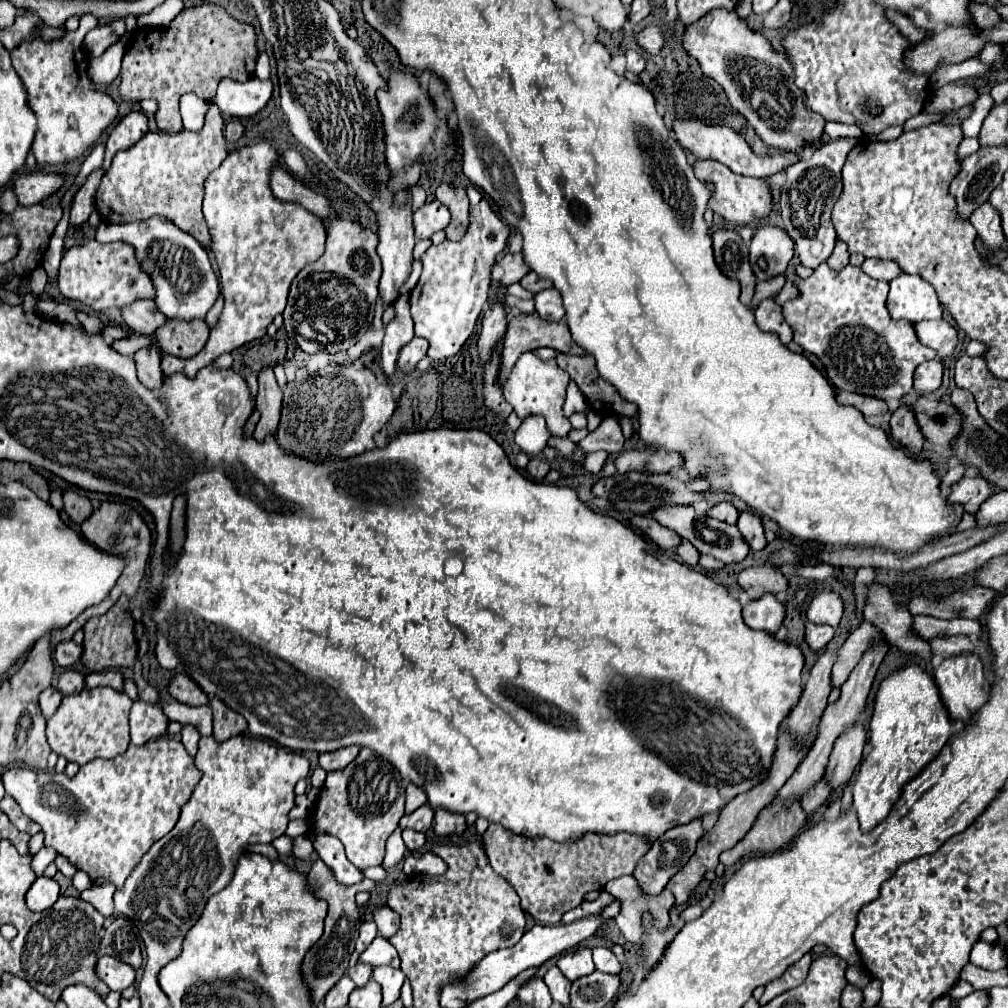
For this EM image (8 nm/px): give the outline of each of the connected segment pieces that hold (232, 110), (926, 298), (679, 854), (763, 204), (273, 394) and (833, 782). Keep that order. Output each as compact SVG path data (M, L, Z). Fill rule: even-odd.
M224 78L218 86L218 94L214 102L222 110L222 114L236 116L236 118L248 118L260 112L266 102L272 96L272 82L250 78L246 82L236 82L230 78Z
M902 274L890 282L888 312L892 318L910 322L940 320L944 316L934 288L924 278L912 274Z
M692 820L690 824L684 824L684 826L676 826L672 830L668 830L664 836L660 836L654 846L648 850L648 854L638 862L636 870L634 870L633 876L636 879L641 890L644 890L646 894L660 894L665 888L668 880L674 874L684 868L684 864L690 860L690 856L694 854L696 850L696 842L700 840L700 836L704 834L702 826L700 826L700 820Z
M696 160L694 172L700 180L708 180L714 184L714 194L712 194L708 206L716 214L720 214L724 220L728 220L736 226L746 226L746 224L752 224L756 220L766 218L772 212L772 194L770 194L770 182L768 180L732 174L732 170L724 164L720 164L718 160Z
M266 368L258 374L258 396L256 396L256 410L260 412L260 422L256 424L254 438L262 442L266 436L274 436L278 422L280 422L280 408L282 408L282 390L276 384L272 368Z
M858 720L852 730L848 730L836 740L834 750L830 754L830 762L826 766L826 784L830 786L830 790L844 786L852 778L856 766L862 760L864 742L866 732L862 728L862 720Z

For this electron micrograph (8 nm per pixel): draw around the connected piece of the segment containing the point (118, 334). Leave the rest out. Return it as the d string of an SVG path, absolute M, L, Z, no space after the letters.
M107 326L100 334L103 336L105 342L110 345L116 339L130 336L133 334L133 331L131 329L123 330L119 327Z

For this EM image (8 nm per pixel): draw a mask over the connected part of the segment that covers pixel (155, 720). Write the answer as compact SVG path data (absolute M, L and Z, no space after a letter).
M136 700L130 710L130 736L134 746L142 746L152 738L168 734L170 720L164 716L162 702Z

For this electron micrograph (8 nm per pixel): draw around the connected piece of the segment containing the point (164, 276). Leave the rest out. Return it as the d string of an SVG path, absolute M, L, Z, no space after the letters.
M164 216L124 224L100 222L100 226L96 228L96 240L104 244L126 240L136 248L136 258L140 260L142 268L152 276L156 286L156 304L166 314L166 318L204 320L204 316L220 296L220 280L210 264L208 252L192 234L176 228L176 224L172 224L172 220L164 220Z

